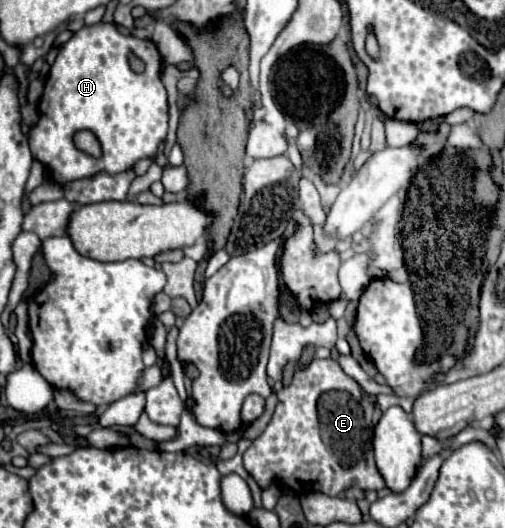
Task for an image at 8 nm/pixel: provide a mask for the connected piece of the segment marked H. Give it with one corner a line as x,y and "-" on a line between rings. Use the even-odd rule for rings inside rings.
110,22
84,26
82,30
74,32
72,38
64,42
58,50
58,56
52,64
52,70
40,100
40,120
30,130
30,148
34,158
48,166
48,170
52,172
52,178
58,184
66,184
68,180
90,178
98,172
118,174
118,172
130,170
142,158
156,156
160,142
166,138
166,128
168,128
166,88
160,82
160,68
162,68
162,58
152,40
124,36
-
130,56
136,56
144,62
144,72
136,74
130,68
-
78,130
92,130
98,136
104,150
102,158
92,158
76,150
72,136

